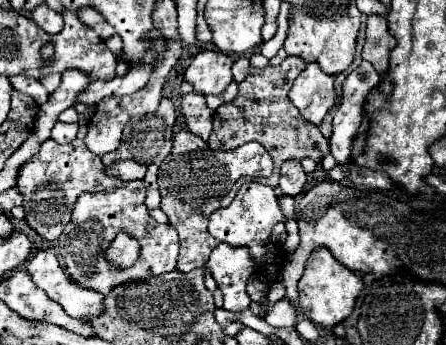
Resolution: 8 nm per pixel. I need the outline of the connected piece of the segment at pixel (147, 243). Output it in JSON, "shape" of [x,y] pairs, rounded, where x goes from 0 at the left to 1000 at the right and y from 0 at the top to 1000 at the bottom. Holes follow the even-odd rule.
{"shape":[[[316,522],[285,528],[280,539],[231,557],[186,557],[173,574],[164,597],[159,643],[146,655],[141,678],[128,696],[128,719],[146,759],[146,783],[168,823],[240,858],[267,823],[316,817],[339,800],[357,800],[392,783],[392,759],[401,736],[397,667],[383,649],[352,649],[334,626],[334,609],[321,591],[321,580],[325,580],[325,539]],[[262,672],[294,678],[294,690],[303,690],[316,713],[307,759],[285,783],[249,771],[249,759],[240,759],[235,748],[235,725],[258,696]]]}

